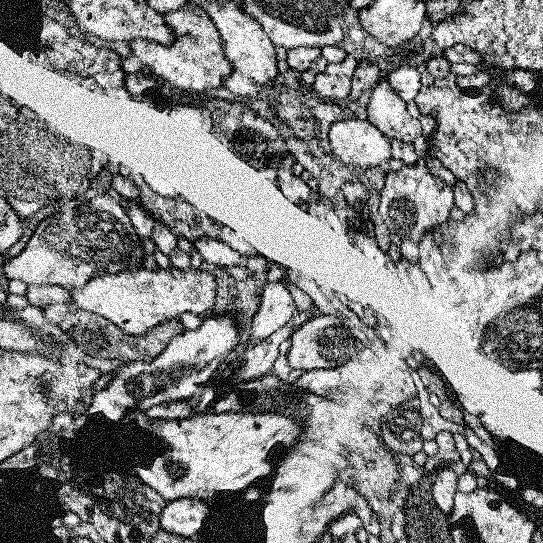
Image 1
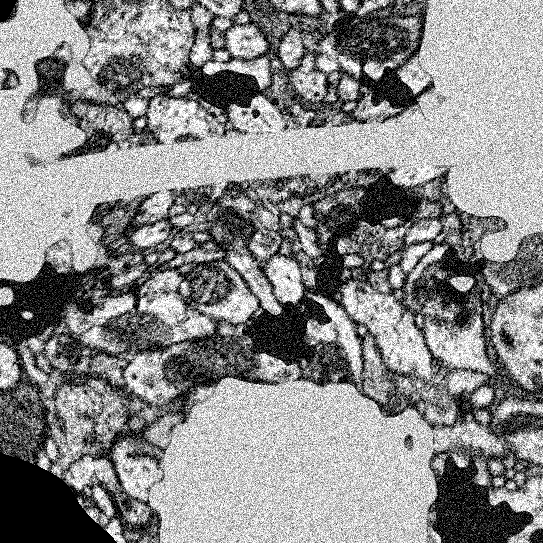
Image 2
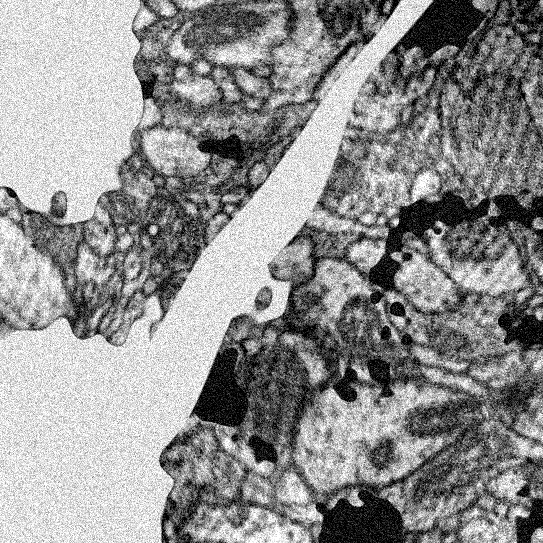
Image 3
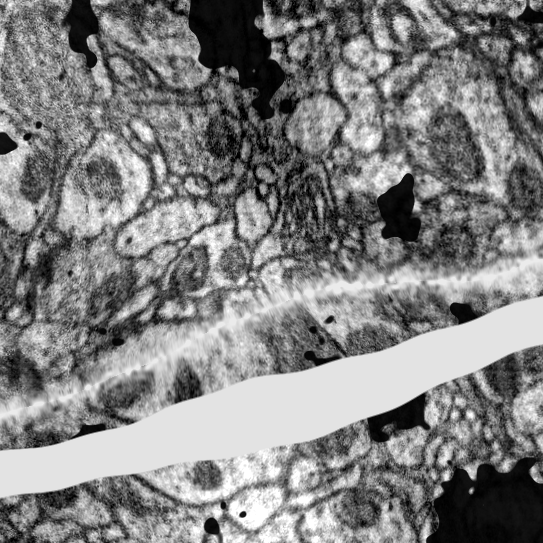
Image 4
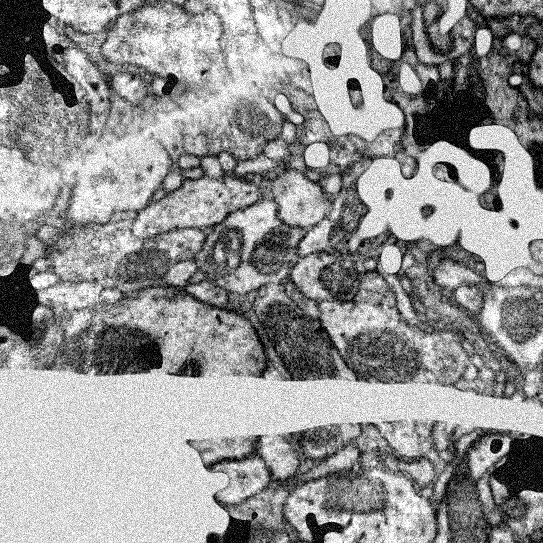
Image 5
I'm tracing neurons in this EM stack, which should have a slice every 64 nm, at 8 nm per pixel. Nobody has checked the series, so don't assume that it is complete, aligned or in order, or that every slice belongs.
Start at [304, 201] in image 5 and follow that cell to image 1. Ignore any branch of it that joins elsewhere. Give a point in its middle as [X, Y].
[277, 309]

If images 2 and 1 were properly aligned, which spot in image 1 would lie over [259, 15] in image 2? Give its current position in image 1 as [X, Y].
[407, 55]

